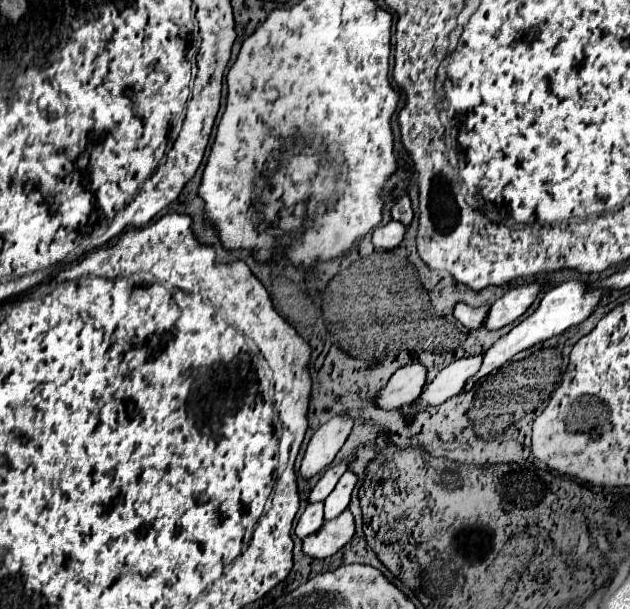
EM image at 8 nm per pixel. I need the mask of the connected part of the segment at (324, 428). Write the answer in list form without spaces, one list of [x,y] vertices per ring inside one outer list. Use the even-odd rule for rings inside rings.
[[[349,415],[333,417],[331,421],[321,425],[307,445],[305,457],[301,461],[301,475],[309,479],[315,473],[327,469],[333,463],[337,451],[347,441],[351,429],[353,429],[353,417]]]

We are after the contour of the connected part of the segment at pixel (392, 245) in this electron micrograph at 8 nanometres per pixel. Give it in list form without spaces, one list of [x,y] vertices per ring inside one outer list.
[[[389,221],[387,225],[381,225],[373,231],[373,245],[385,251],[393,251],[401,245],[405,237],[405,227],[397,221]]]

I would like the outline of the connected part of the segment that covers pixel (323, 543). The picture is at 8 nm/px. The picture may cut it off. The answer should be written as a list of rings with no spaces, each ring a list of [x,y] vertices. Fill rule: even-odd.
[[[345,509],[339,517],[325,521],[321,525],[319,531],[307,535],[303,539],[303,551],[309,557],[331,557],[335,555],[355,533],[355,523],[353,523],[353,515],[349,509]]]

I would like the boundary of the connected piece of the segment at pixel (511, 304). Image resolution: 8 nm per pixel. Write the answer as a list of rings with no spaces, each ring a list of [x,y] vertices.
[[[527,283],[505,293],[499,301],[491,305],[491,311],[485,319],[485,329],[501,329],[517,321],[533,305],[533,301],[543,293],[543,289],[545,287],[539,283]]]

